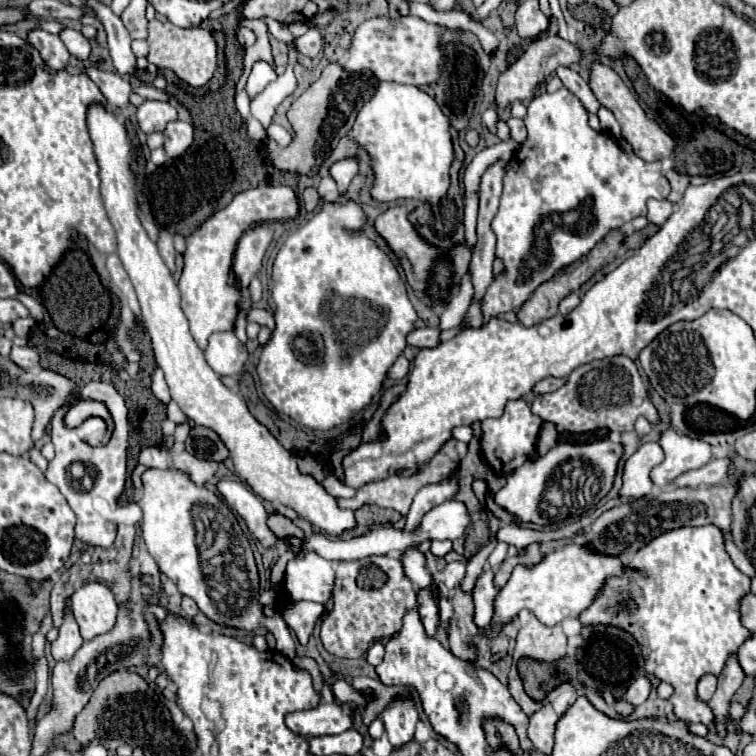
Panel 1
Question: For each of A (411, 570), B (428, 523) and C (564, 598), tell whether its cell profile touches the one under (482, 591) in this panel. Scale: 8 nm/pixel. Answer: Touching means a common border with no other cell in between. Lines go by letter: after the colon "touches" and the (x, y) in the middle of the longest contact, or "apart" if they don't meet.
A: apart
B: apart
C: touches (492, 611)

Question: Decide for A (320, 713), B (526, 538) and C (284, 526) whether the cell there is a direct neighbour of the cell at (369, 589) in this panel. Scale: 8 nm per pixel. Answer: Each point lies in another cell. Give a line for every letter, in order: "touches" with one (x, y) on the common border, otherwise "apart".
A: apart
B: apart
C: apart

